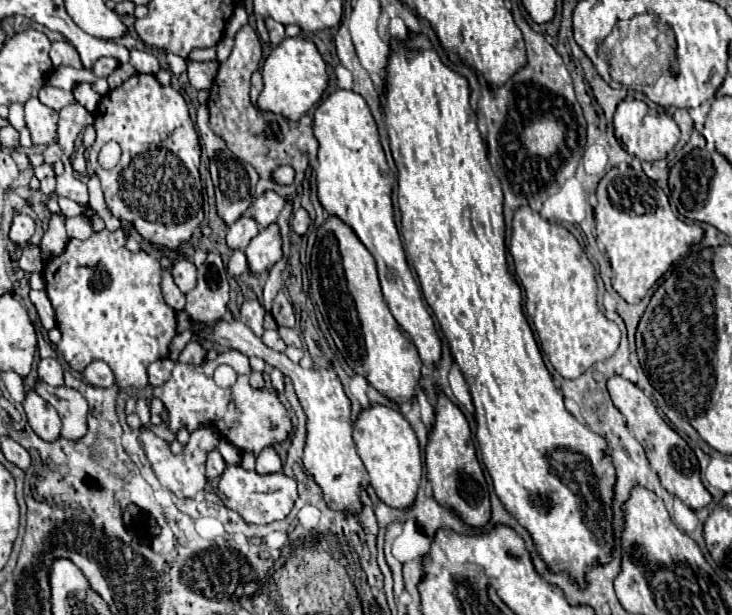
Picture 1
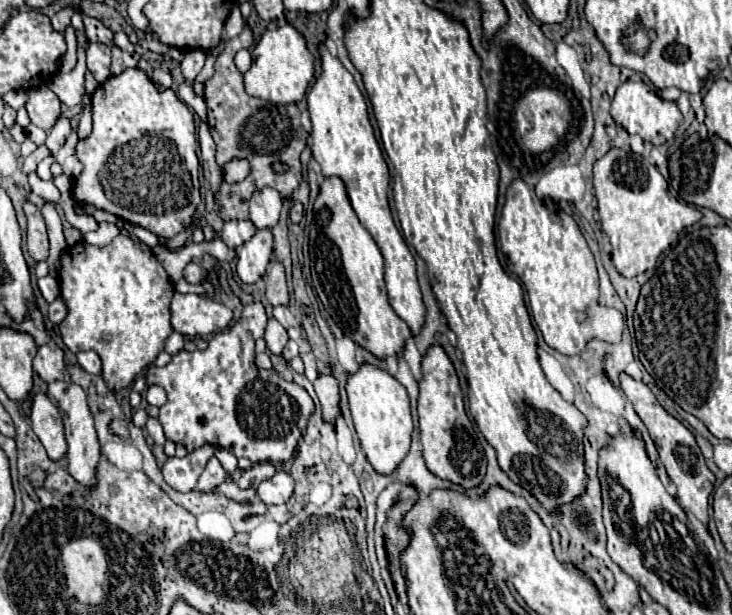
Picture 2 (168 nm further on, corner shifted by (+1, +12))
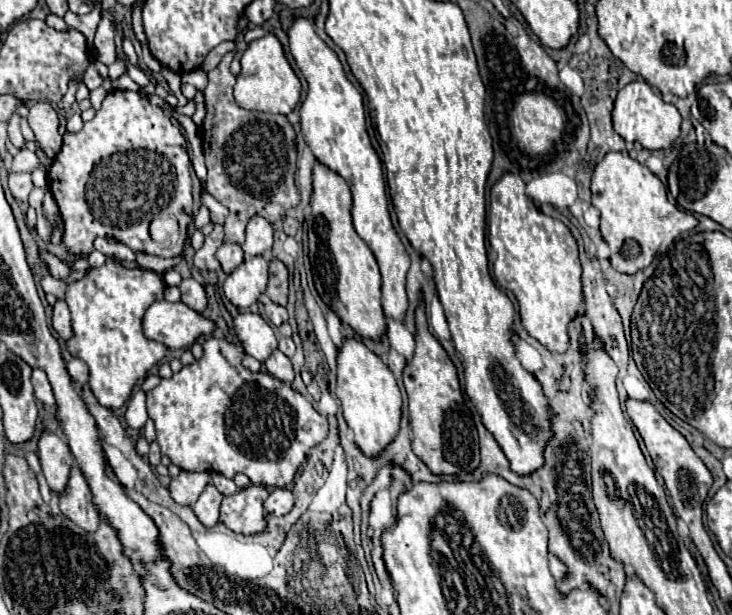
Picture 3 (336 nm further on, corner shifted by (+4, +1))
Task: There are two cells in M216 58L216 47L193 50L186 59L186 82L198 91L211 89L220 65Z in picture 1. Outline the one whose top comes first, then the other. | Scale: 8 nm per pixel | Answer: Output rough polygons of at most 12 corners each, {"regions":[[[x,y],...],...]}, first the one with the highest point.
{"regions":[[[216,47],[195,49],[189,60],[216,60]],[[186,59],[187,83],[198,91],[212,88],[220,65]]]}

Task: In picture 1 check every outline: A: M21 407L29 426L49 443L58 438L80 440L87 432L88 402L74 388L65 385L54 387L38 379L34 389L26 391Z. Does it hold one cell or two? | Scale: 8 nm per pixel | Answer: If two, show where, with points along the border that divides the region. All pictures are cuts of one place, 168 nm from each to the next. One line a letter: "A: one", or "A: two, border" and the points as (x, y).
A: two, border (33, 389), (46, 399), (58, 414), (61, 422), (60, 437)

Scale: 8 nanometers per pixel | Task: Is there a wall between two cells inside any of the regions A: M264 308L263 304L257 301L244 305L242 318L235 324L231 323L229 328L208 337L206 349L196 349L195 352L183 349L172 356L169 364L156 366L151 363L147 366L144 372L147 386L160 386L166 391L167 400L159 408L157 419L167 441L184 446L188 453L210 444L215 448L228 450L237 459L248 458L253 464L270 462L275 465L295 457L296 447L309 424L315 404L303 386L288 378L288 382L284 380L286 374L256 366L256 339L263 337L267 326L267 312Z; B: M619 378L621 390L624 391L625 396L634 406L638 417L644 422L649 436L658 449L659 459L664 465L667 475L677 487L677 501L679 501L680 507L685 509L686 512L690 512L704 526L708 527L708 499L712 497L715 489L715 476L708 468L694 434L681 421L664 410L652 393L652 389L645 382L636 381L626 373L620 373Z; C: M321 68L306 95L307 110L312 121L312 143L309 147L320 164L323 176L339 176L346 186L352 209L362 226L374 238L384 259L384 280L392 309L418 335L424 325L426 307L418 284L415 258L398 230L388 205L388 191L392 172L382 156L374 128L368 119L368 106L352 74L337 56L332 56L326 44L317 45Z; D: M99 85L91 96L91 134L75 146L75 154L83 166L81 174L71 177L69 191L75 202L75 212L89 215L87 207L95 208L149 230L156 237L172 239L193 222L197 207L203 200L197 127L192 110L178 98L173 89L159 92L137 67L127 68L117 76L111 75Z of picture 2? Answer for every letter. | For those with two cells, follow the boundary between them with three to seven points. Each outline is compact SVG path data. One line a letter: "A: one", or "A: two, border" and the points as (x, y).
A: one
B: one
C: one
D: one

